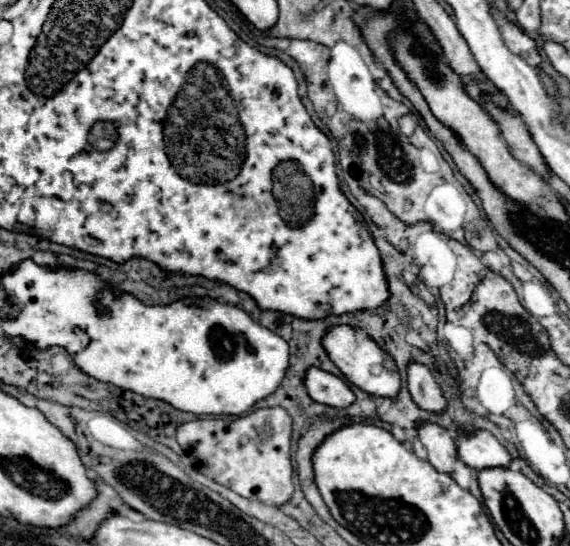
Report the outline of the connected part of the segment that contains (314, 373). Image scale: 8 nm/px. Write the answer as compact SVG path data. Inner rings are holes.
M309 368L305 386L315 402L331 408L347 408L355 402L355 394L339 376L319 368Z

